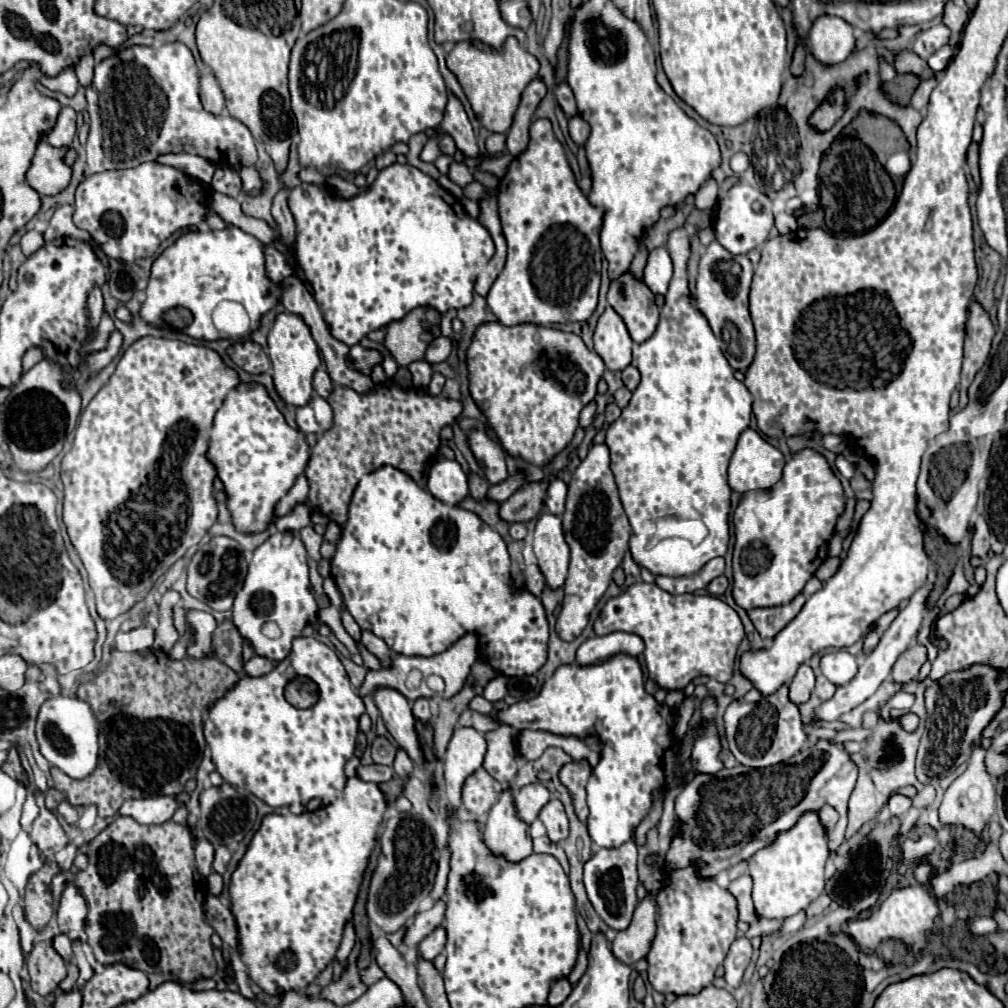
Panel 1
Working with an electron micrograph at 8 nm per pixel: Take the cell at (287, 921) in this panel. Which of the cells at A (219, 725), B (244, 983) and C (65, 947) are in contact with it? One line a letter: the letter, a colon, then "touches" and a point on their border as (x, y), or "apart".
A: touches (340, 796)
B: touches (246, 968)
C: apart

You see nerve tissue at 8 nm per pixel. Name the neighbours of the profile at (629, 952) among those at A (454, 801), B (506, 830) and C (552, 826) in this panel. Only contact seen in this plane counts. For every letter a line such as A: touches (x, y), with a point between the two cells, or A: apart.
A: apart
B: apart
C: apart

